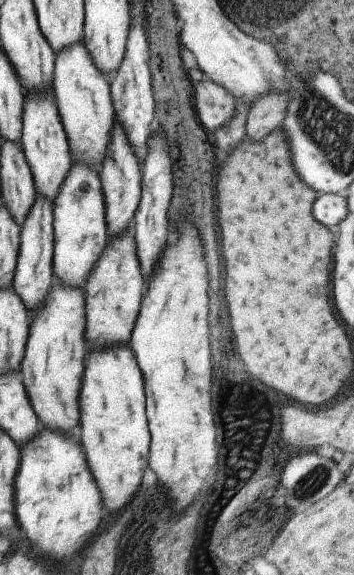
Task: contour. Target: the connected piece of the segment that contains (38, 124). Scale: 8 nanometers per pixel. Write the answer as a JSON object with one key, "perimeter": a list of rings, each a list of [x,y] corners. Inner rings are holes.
{"perimeter":[[[29,91],[24,95],[23,103],[23,137],[21,138],[25,159],[33,175],[33,183],[37,195],[47,197],[51,203],[55,203],[55,197],[59,193],[59,187],[63,179],[69,175],[69,169],[73,165],[72,155],[67,143],[67,135],[61,123],[61,115],[57,111],[57,102],[51,91]]]}

